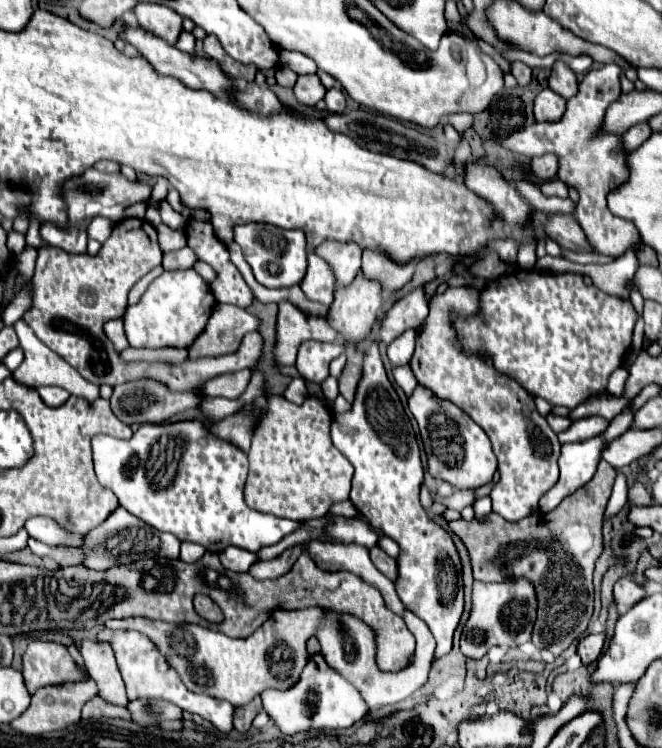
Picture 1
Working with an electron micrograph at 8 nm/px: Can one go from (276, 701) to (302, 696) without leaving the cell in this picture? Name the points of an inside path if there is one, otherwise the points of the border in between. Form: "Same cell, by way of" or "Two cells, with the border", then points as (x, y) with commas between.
Same cell, by way of (289, 699)

